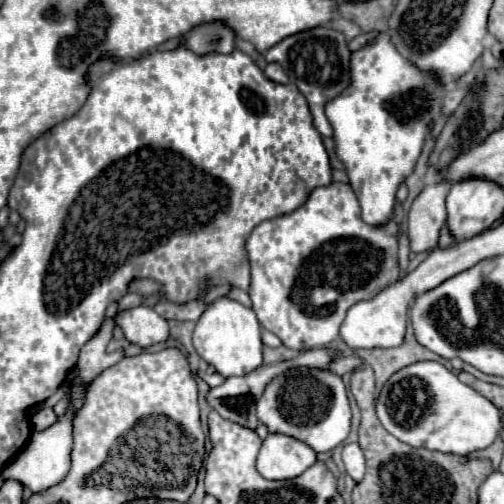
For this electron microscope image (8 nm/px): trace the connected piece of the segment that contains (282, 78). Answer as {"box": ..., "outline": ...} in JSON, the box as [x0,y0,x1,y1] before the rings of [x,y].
{"box":[265,64,289,84],"outline":[[[267,64],[267,68],[265,68],[265,76],[269,78],[269,80],[273,80],[273,82],[279,82],[279,84],[287,84],[289,82],[289,78],[287,78],[287,74],[283,72],[283,68],[279,66],[279,64]]]}

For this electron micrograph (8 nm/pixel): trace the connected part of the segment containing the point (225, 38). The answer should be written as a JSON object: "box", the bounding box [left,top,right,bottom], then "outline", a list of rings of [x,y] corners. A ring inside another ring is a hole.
{"box":[187,22,235,54],"outline":[[[211,22],[205,26],[197,26],[187,34],[187,48],[195,54],[231,54],[235,50],[235,34],[221,22]]]}

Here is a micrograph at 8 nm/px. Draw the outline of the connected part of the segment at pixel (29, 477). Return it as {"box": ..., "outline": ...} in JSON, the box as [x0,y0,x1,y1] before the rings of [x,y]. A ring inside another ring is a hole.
{"box":[1,384,87,494],"outline":[[[71,384],[67,386],[67,394],[69,394],[69,406],[67,412],[47,430],[39,432],[39,434],[31,434],[29,442],[21,448],[21,452],[9,460],[5,464],[5,468],[1,470],[1,478],[13,478],[19,480],[21,484],[25,484],[31,492],[39,494],[49,490],[51,486],[59,484],[61,480],[65,480],[69,468],[71,468],[71,450],[73,450],[73,418],[75,414],[81,410],[81,406],[85,404],[85,394],[87,394],[87,386],[83,384]]]}

